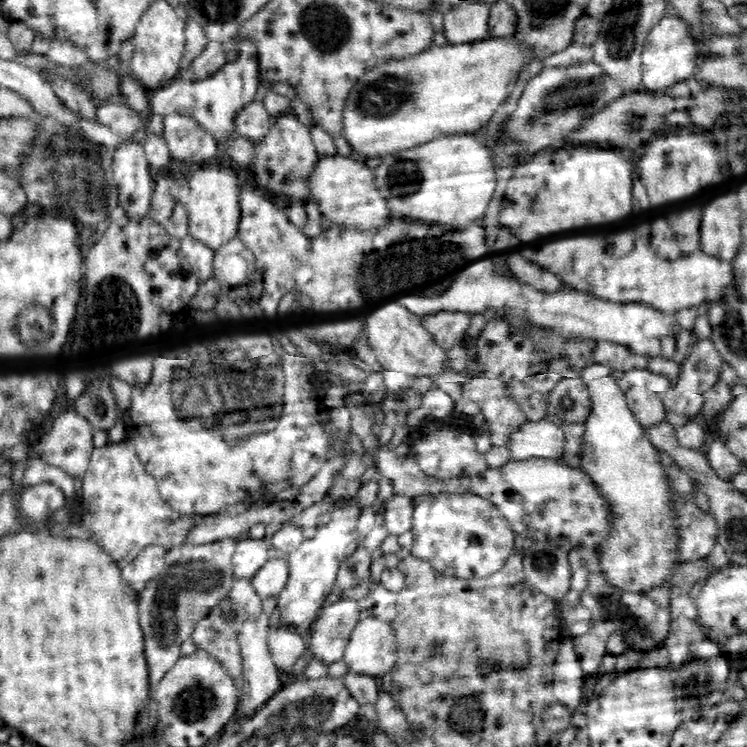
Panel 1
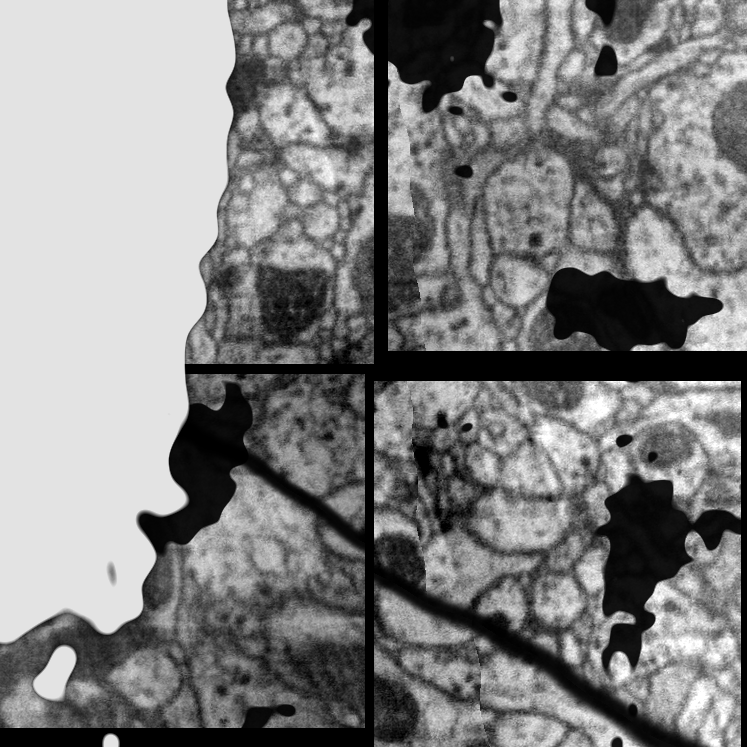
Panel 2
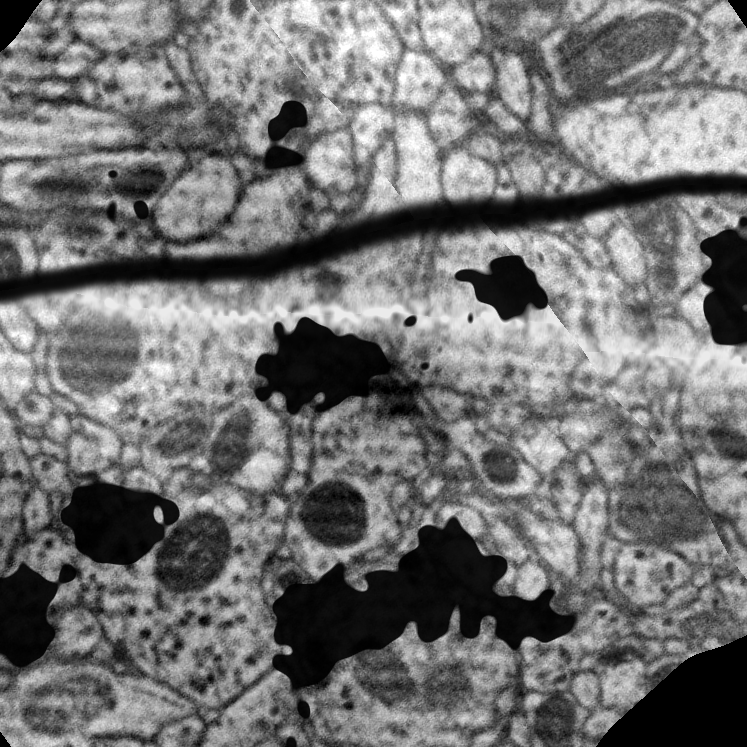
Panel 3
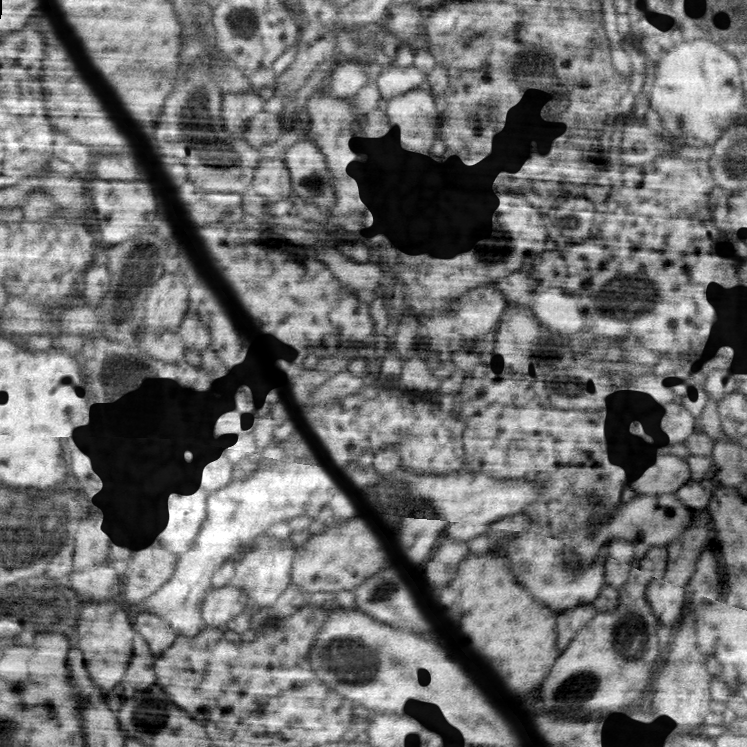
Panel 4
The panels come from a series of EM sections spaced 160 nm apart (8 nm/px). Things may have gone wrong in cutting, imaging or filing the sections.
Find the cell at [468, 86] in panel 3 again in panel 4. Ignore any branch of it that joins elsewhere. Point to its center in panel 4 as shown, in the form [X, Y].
[100, 583]

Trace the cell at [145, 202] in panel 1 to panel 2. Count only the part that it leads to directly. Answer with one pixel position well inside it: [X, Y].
[576, 455]

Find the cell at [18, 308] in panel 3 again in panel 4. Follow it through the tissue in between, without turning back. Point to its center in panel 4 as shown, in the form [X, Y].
[651, 568]

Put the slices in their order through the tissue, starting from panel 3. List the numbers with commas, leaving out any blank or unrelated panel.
3, 4, 1, 2

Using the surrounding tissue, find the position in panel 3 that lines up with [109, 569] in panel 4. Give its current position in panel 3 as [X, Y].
[490, 94]

